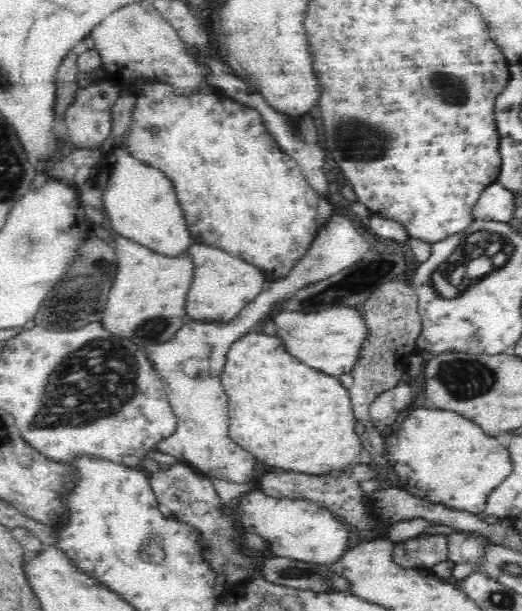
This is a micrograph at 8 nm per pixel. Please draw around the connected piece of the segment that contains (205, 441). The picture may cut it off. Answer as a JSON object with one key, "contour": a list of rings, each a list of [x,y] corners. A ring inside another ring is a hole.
{"contour":[[[332,215],[331,219],[322,227],[319,228],[317,237],[314,237],[311,247],[307,253],[291,268],[291,271],[282,278],[274,280],[265,280],[263,289],[257,297],[250,301],[231,321],[215,322],[211,320],[194,320],[187,318],[186,323],[181,329],[174,333],[173,337],[161,345],[150,345],[144,349],[146,357],[153,363],[155,371],[160,375],[164,388],[166,389],[168,400],[170,401],[172,410],[178,419],[178,424],[175,433],[171,437],[166,437],[156,447],[156,451],[167,453],[178,458],[178,461],[189,465],[196,469],[206,477],[216,477],[231,481],[231,483],[249,483],[253,479],[255,473],[255,457],[247,451],[243,451],[239,445],[235,445],[230,438],[229,433],[229,414],[227,413],[227,394],[222,386],[221,373],[226,363],[226,356],[229,348],[237,340],[244,335],[250,333],[251,329],[257,324],[262,324],[270,319],[276,312],[277,307],[285,299],[293,297],[299,289],[307,287],[307,284],[323,281],[343,271],[343,269],[351,267],[358,261],[363,259],[363,256],[369,251],[369,243],[361,237],[361,233],[357,231],[357,227],[353,225],[353,221],[345,215]]]}

